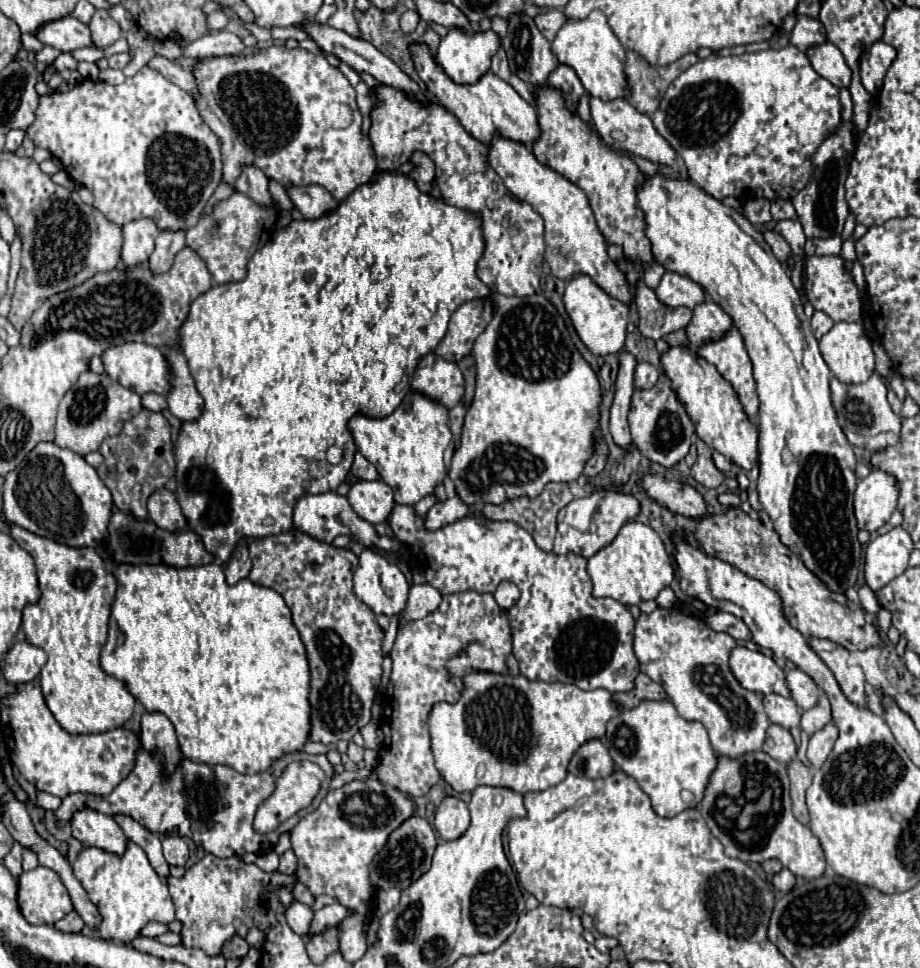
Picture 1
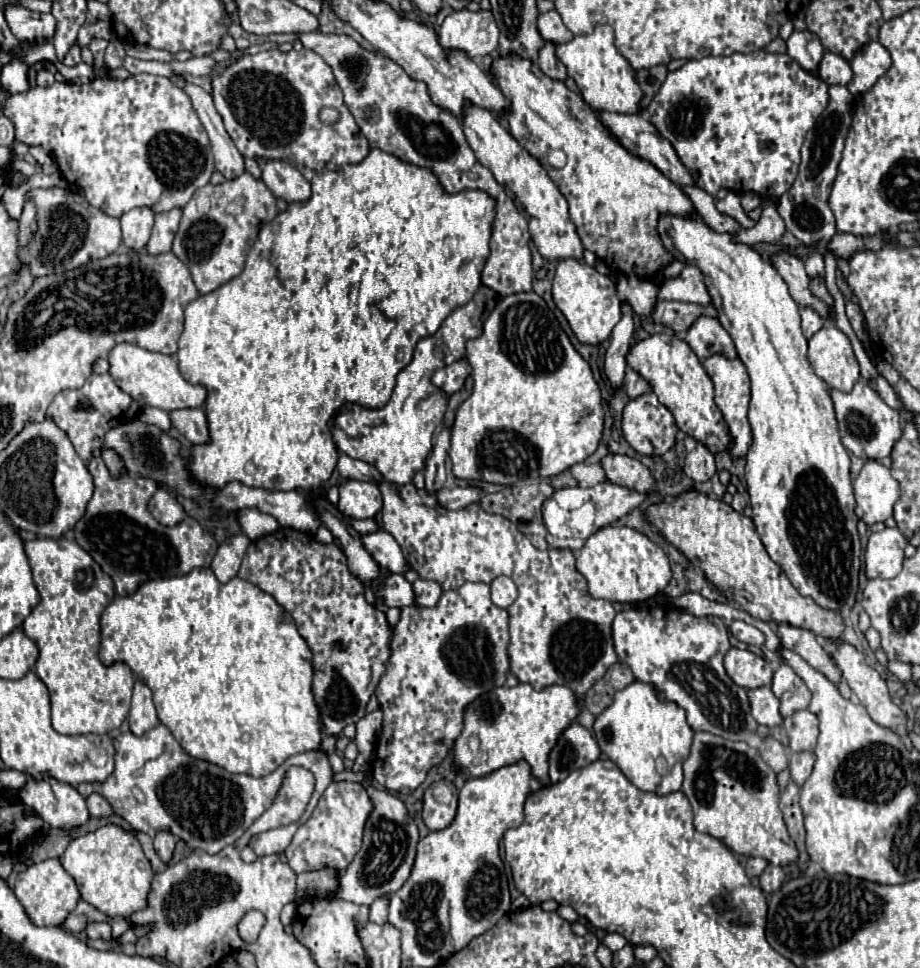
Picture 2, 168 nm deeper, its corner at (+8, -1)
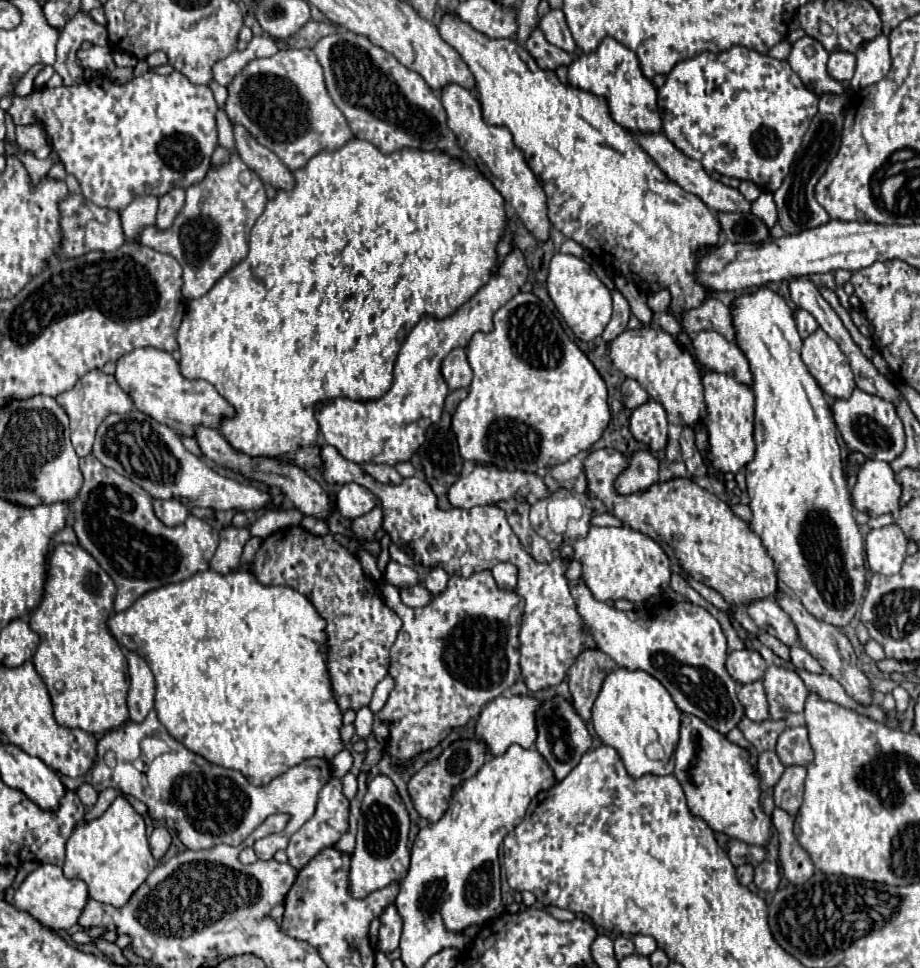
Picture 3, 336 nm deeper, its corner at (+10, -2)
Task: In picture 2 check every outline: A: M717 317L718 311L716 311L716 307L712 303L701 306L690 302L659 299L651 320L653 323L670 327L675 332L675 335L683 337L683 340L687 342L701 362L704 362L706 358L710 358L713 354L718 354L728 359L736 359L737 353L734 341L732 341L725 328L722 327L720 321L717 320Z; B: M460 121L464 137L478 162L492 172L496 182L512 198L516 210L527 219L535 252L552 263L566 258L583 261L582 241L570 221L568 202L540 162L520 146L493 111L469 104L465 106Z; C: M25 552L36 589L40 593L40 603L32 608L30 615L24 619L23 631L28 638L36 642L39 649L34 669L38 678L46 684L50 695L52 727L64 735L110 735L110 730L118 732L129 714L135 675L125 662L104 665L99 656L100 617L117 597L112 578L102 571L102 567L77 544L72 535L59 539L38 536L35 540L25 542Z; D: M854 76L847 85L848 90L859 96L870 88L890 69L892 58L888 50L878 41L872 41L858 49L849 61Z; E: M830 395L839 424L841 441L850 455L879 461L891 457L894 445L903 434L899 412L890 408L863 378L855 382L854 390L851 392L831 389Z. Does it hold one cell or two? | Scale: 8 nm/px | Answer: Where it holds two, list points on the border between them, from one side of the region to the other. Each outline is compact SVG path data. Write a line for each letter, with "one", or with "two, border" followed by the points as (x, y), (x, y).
A: two, border (716, 318), (703, 314), (683, 336)
B: one
C: one
D: one
E: one

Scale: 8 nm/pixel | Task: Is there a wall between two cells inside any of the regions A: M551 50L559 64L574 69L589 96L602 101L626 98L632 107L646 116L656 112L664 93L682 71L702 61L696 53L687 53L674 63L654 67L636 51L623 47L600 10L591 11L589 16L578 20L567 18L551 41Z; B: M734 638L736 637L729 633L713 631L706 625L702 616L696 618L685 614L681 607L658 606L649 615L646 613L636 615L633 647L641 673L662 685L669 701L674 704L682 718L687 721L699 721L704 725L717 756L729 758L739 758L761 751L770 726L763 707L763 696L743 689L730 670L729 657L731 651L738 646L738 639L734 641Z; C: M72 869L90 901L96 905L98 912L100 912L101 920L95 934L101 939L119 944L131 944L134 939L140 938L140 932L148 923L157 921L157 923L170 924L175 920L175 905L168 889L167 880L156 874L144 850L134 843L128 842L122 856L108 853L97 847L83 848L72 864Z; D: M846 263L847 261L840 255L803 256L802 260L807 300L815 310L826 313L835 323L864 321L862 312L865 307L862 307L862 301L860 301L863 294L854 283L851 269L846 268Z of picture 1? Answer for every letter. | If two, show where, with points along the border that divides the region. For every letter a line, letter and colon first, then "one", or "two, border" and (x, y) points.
A: two, border (626, 49), (623, 69), (626, 98)
B: one
C: one
D: one

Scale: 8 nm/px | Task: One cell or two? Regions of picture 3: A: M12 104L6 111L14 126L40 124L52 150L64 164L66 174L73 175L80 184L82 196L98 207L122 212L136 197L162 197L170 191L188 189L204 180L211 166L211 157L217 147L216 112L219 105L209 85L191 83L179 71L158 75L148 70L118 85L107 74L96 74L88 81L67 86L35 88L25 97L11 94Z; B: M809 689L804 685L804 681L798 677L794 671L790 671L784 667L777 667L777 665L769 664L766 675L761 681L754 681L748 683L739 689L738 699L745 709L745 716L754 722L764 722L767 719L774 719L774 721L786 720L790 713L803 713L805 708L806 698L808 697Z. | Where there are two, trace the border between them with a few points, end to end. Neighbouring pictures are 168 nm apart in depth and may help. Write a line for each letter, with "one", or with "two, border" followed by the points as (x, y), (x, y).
A: one
B: two, border (762, 680), (761, 683), (771, 717)

